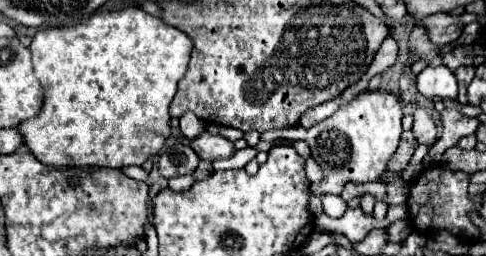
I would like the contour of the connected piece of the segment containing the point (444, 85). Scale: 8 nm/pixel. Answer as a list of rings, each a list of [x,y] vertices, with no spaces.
[[[425,67],[417,75],[417,91],[423,97],[451,97],[457,99],[457,79],[447,67]]]

